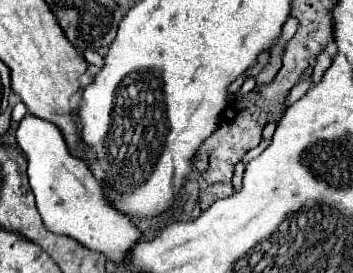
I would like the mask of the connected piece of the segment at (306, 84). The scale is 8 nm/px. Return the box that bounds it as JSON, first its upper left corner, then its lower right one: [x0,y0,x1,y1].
[286,78,312,107]

